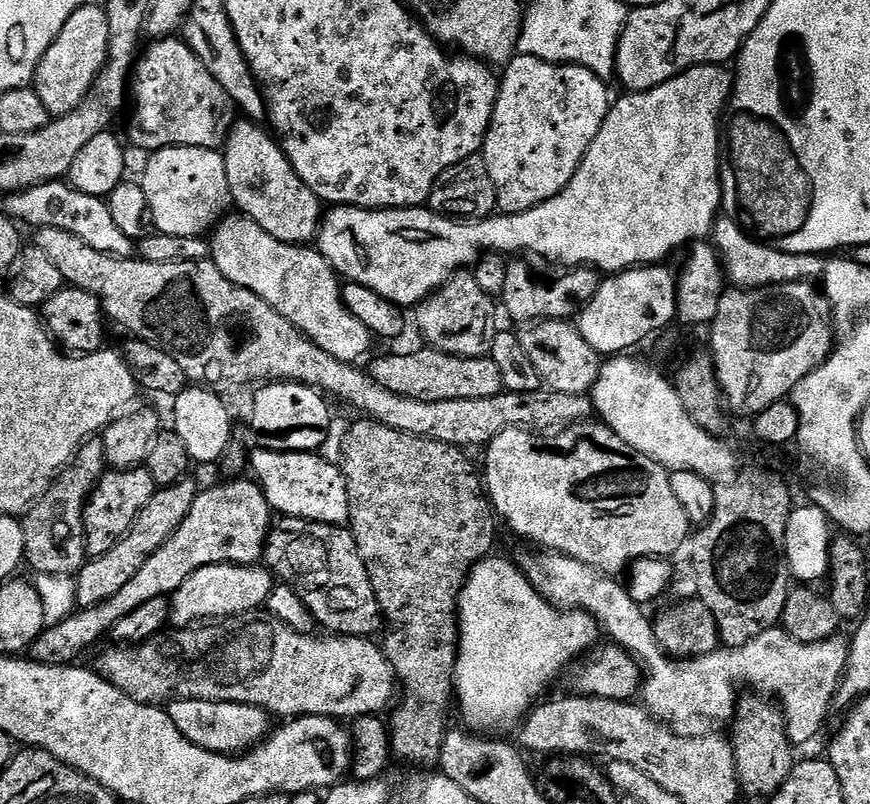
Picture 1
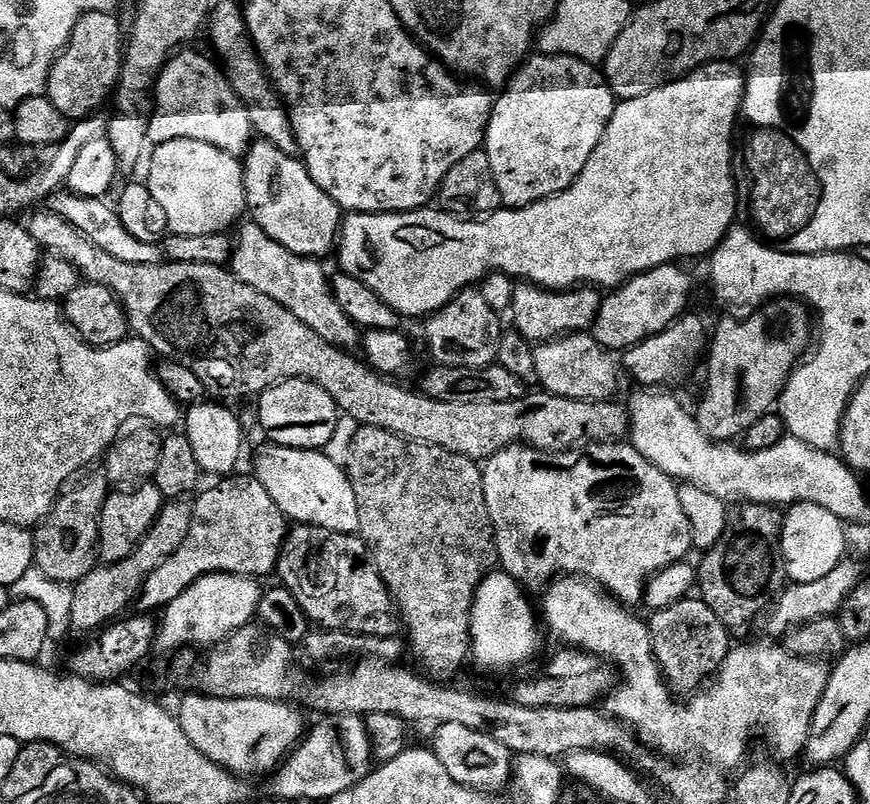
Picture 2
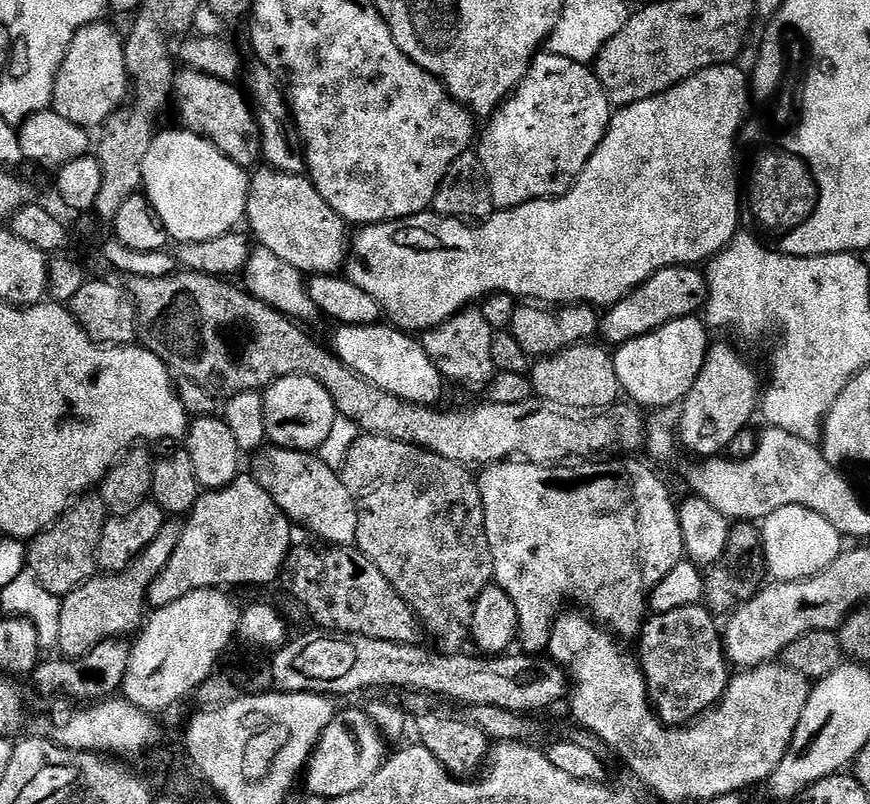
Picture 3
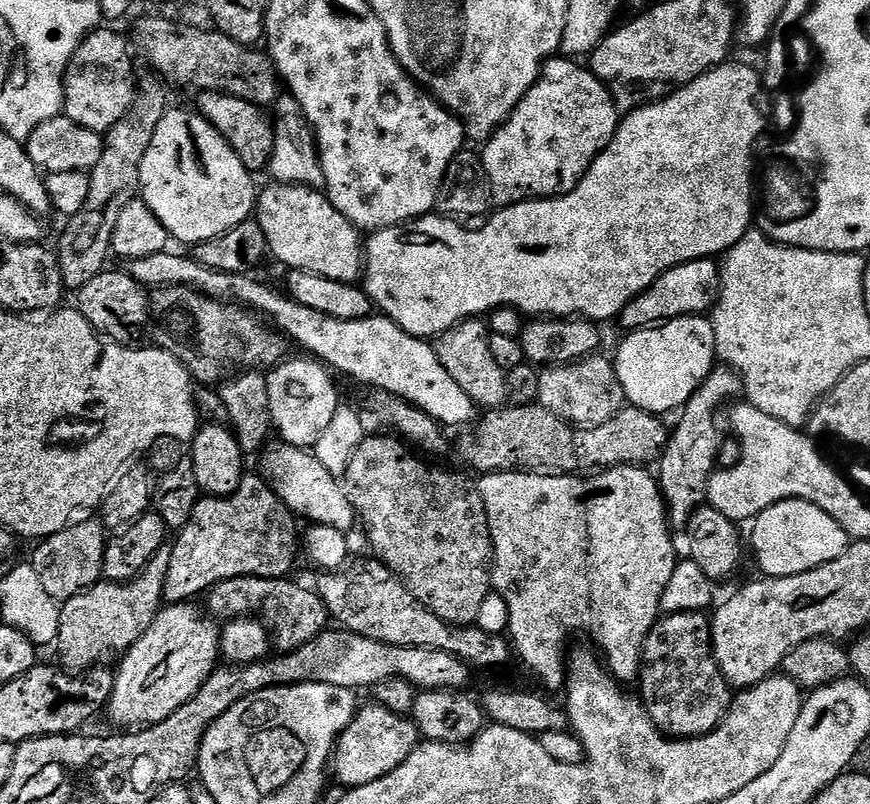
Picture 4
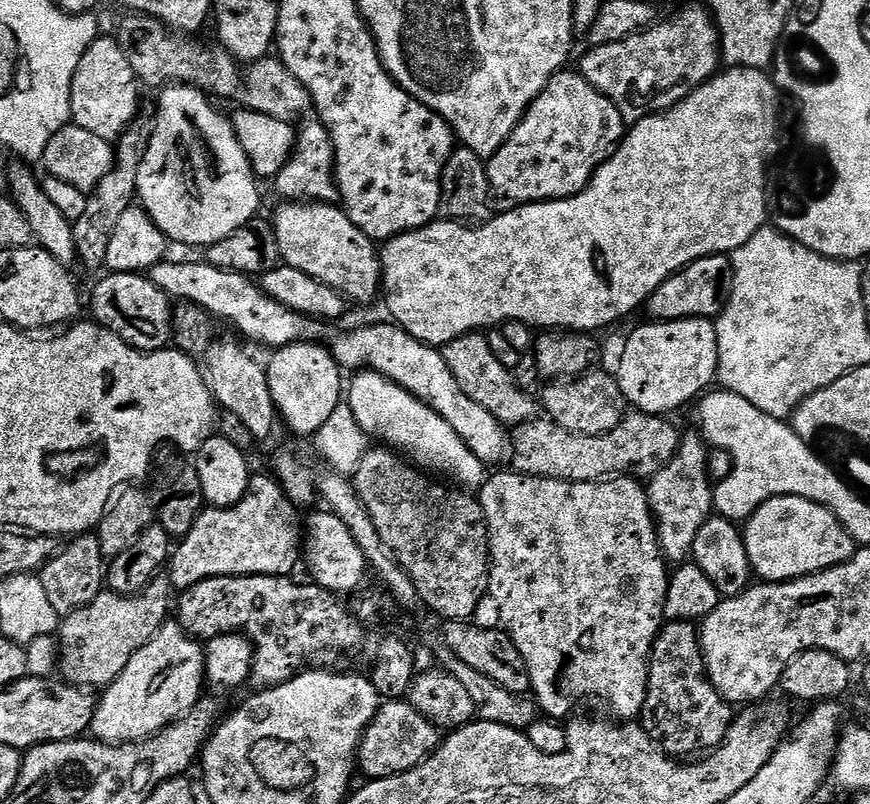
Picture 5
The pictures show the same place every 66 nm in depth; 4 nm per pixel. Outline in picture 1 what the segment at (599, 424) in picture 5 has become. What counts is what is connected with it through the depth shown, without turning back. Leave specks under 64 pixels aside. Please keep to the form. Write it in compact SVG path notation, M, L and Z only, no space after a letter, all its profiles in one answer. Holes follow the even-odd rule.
M538 320L525 323L521 328L524 329L519 329L518 335L522 350L526 350L530 362L534 362L538 378L545 389L579 396L591 393L600 373L602 357L594 350L594 346L590 346L590 342L586 342L586 338L582 338L575 323L566 320Z

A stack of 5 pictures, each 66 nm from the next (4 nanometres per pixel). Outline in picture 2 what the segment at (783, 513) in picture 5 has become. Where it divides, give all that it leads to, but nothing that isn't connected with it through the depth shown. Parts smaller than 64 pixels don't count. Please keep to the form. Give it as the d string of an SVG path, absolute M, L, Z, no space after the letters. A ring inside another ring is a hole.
M794 504L783 513L780 526L780 559L784 575L791 583L805 584L806 582L818 582L818 578L826 578L834 566L838 566L845 559L848 548L848 540L844 537L845 525L830 510L826 510L817 504Z

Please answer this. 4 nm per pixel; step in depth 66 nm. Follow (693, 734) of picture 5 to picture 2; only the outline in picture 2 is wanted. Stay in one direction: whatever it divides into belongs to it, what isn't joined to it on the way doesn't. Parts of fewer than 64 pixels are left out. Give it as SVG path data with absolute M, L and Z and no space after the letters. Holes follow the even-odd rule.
M699 598L679 600L665 608L655 609L651 616L652 620L647 621L648 637L652 640L652 650L669 689L676 694L691 693L697 686L703 685L728 656L729 628Z

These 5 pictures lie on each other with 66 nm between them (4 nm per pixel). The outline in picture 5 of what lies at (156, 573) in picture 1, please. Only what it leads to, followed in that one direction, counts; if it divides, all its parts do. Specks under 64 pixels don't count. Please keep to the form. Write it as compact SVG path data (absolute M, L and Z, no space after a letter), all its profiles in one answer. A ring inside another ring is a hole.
M253 475L248 493L232 508L205 507L194 522L190 534L175 545L170 556L170 583L173 589L193 588L198 582L219 576L287 576L291 577L296 563L302 560L302 513L293 504L271 475Z

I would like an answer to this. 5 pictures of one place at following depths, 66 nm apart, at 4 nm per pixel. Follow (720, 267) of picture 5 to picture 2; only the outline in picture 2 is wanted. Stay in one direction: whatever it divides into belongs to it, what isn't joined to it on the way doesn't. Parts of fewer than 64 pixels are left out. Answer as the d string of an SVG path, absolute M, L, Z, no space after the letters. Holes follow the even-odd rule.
M675 263L663 264L649 272L640 272L619 288L609 291L600 301L596 322L590 332L602 347L620 354L641 344L646 338L664 332L685 315L688 304L688 287L692 280Z

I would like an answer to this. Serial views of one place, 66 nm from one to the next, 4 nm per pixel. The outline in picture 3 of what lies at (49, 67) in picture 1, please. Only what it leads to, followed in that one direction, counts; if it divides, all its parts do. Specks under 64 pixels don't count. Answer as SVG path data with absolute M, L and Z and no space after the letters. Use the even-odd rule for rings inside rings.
M108 22L87 24L77 30L54 82L51 107L55 112L80 128L95 130L121 111L120 103L130 96L124 42L125 37L121 33L119 36Z

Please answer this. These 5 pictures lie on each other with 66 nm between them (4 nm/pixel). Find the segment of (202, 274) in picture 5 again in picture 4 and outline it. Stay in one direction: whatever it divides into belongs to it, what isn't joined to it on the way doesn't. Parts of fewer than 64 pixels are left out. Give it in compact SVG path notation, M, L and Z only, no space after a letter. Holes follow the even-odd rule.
M175 250L127 261L126 271L138 283L152 290L186 284L216 300L247 306L271 321L293 345L305 348L308 351L305 353L311 354L333 373L341 372L360 384L369 384L380 392L389 392L389 397L422 410L441 426L449 424L452 428L460 428L463 424L471 425L477 419L478 406L470 394L466 394L466 390L462 390L462 386L458 386L458 382L446 374L446 366L438 362L435 347L427 339L406 334L406 330L402 330L402 326L395 324L389 316L373 314L357 320L330 318L330 314L318 314L318 310L302 306L291 295L284 293L283 296L278 289L255 280L255 275L210 270L191 255L179 256Z

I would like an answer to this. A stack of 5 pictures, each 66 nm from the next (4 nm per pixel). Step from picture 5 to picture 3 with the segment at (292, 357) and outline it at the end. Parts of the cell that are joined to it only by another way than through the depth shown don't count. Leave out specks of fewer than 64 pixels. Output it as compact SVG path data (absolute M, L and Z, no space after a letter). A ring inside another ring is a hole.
M287 376L275 380L263 393L263 398L268 440L273 445L303 450L318 450L324 445L338 415L326 386L310 376Z

